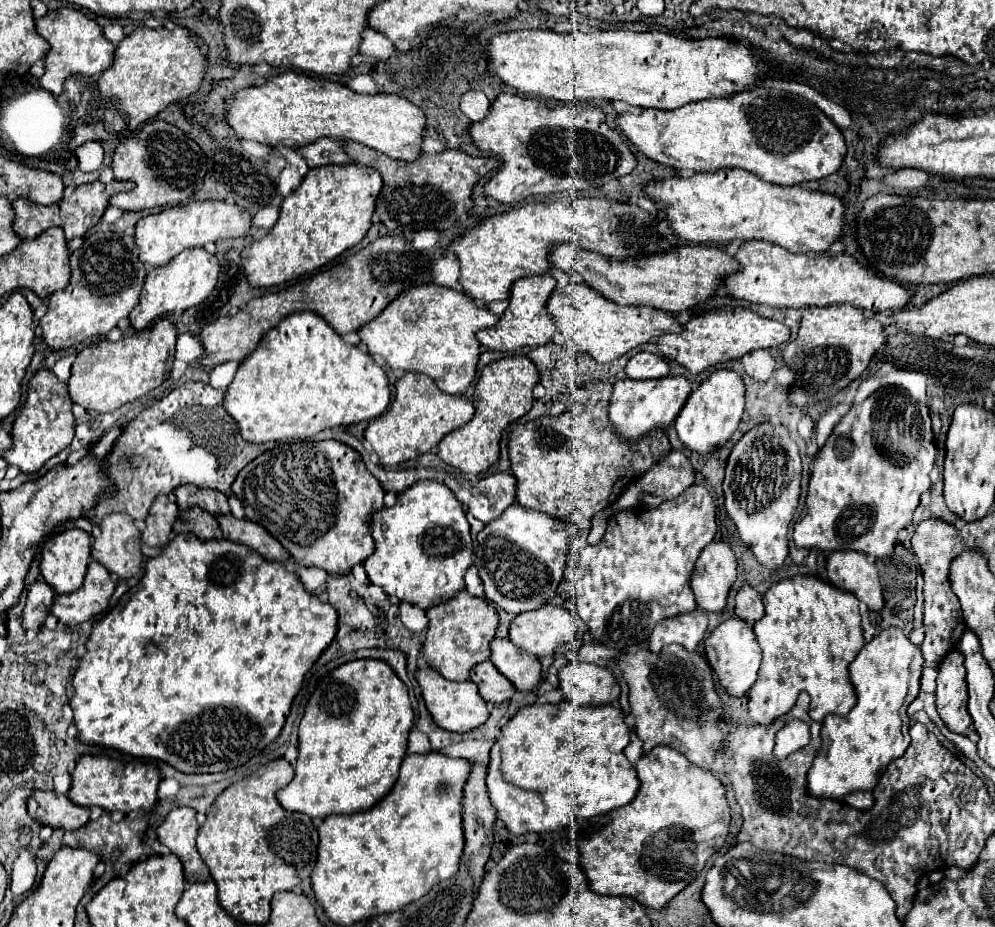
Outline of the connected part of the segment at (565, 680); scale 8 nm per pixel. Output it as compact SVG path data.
M568 662L558 672L563 698L580 706L602 706L618 700L620 686L608 668L590 662Z

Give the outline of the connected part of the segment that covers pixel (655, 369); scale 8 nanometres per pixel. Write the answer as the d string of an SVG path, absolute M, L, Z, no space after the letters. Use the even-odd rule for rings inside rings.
M638 352L628 360L624 372L632 380L648 380L648 378L668 376L670 368L660 356L650 354L650 352Z

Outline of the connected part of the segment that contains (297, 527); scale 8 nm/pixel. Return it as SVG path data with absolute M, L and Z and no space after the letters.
M338 440L278 444L240 470L232 484L232 492L242 502L246 520L264 526L300 566L316 566L328 574L348 574L374 552L370 518L372 512L384 508L384 490L376 478L368 474L362 456Z

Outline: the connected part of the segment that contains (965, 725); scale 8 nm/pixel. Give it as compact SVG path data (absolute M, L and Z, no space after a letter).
M952 650L938 670L938 688L936 688L936 710L944 724L956 734L972 734L972 718L968 714L968 688L966 688L966 670L964 654Z

